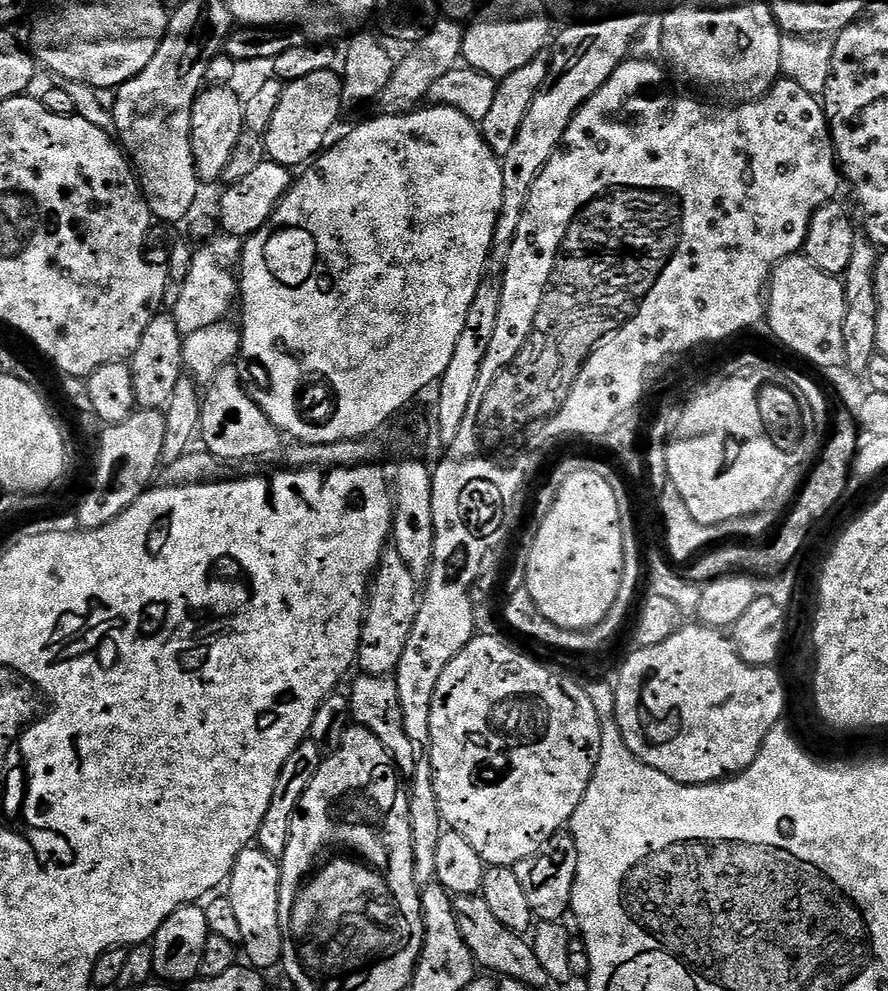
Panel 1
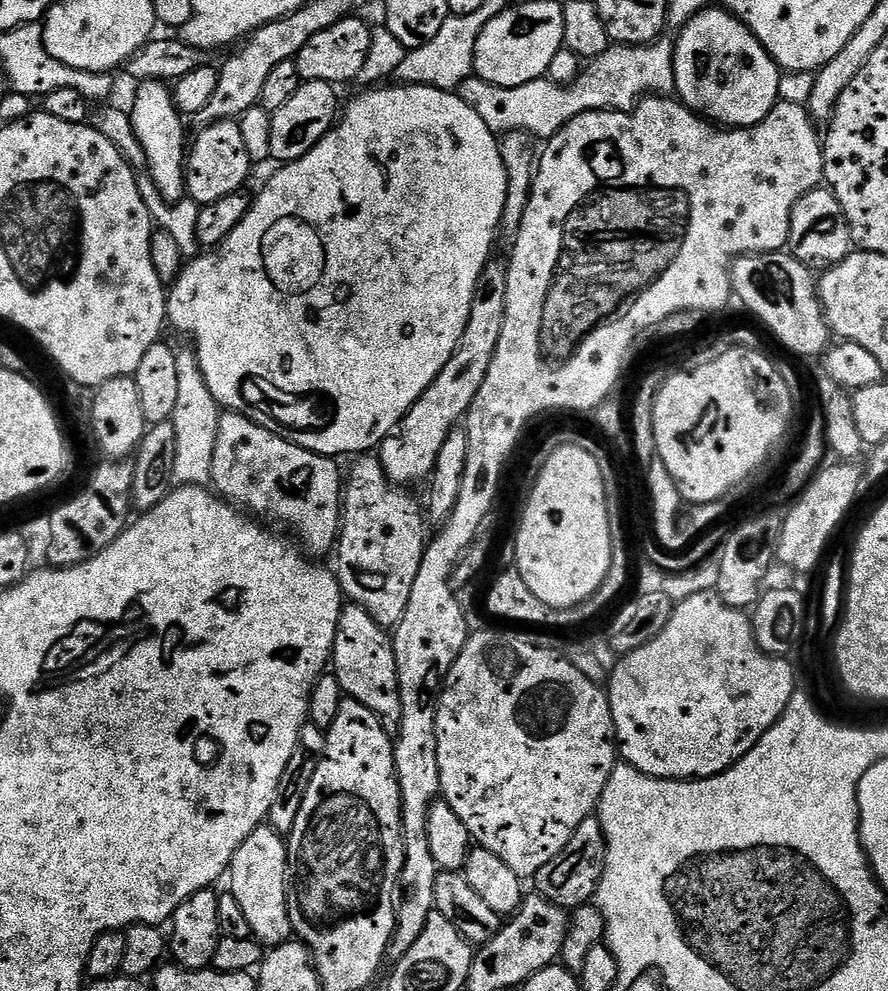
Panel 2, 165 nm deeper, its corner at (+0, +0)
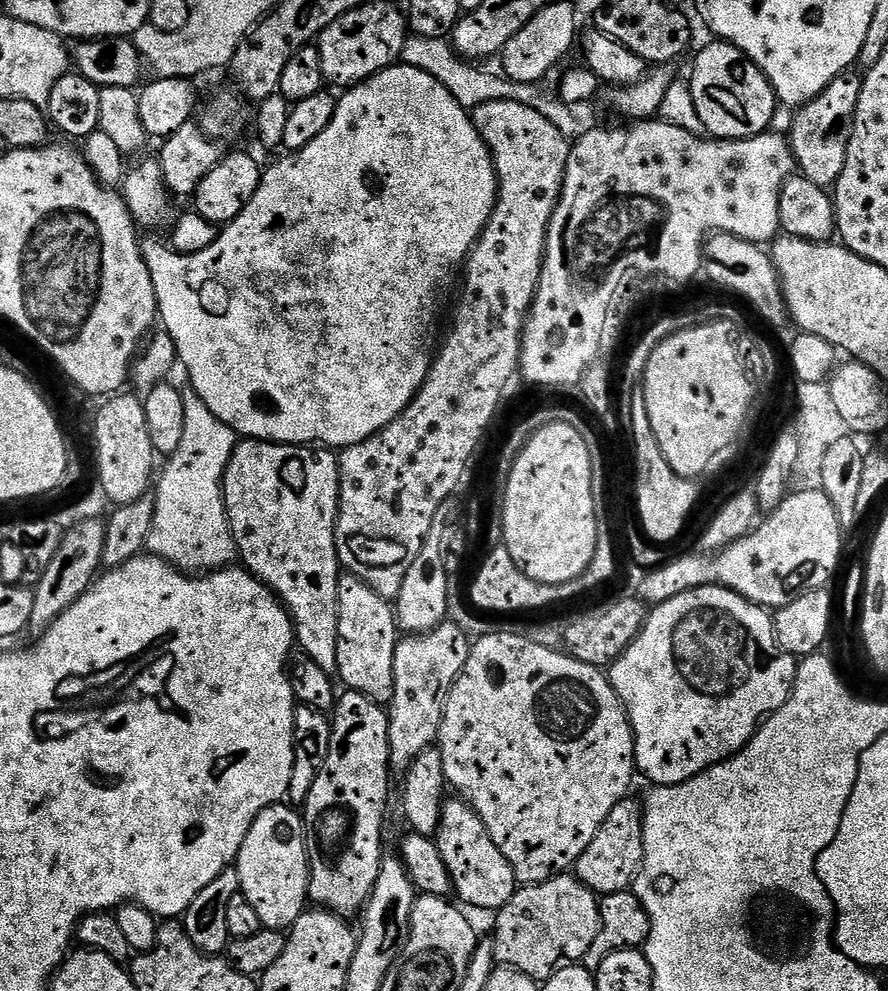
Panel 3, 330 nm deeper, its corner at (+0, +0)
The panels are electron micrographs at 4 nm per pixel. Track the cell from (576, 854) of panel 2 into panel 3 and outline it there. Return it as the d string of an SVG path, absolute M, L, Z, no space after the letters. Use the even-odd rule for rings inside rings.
M625 798L610 810L606 822L598 826L598 834L582 850L582 854L576 859L574 875L581 880L592 892L601 897L609 896L615 892L627 892L633 887L636 875L640 872L640 863L644 857L644 839L642 838L642 826L644 825L644 813L641 801L633 798Z

